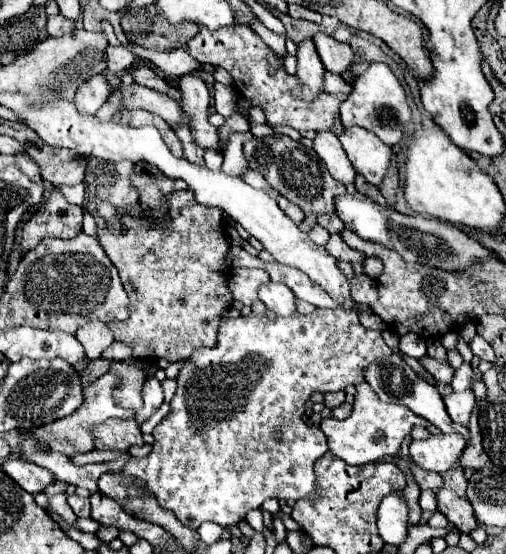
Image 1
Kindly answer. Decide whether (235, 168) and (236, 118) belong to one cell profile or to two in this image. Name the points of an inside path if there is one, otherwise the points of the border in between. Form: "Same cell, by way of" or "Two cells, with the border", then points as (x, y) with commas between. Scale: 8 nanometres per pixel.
Two cells, with the border (224, 146), (227, 144), (228, 136), (231, 133), (246, 133), (249, 130)

